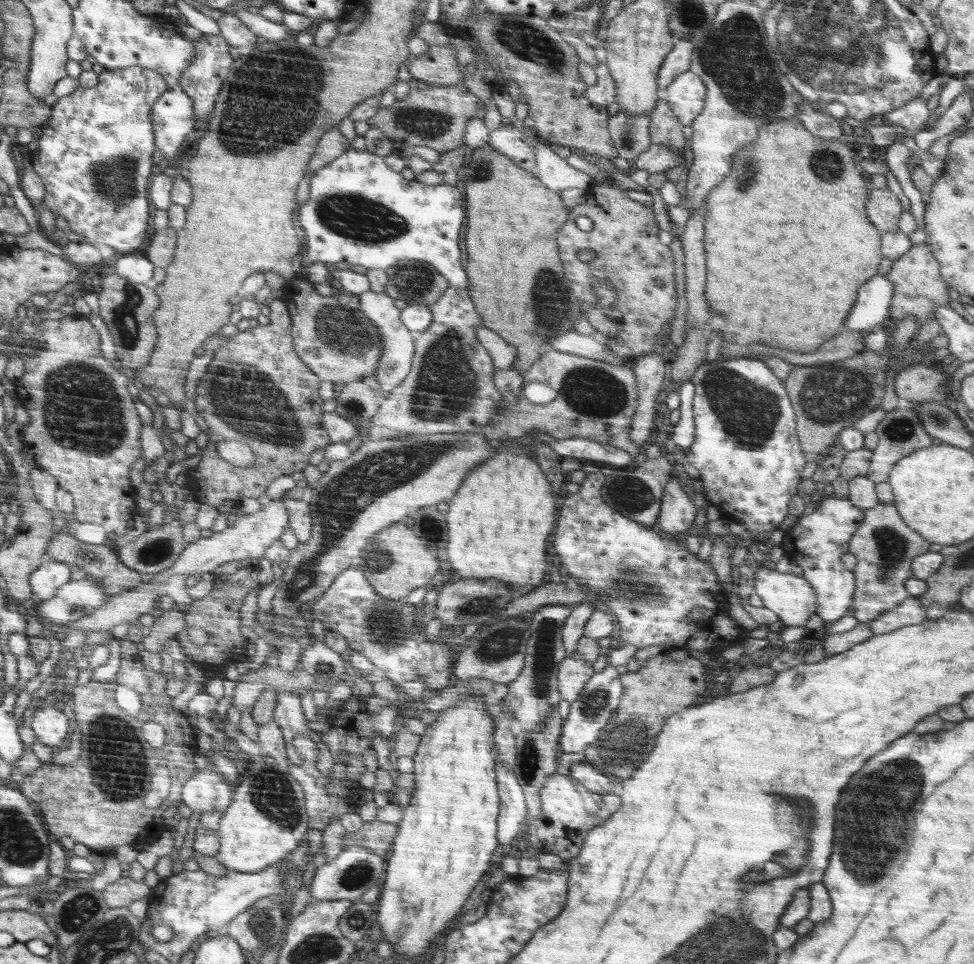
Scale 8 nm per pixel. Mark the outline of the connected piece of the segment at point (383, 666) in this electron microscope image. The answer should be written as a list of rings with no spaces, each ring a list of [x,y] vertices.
[[[352,564],[335,579],[331,587],[316,599],[309,609],[309,616],[316,622],[322,622],[332,632],[338,632],[346,638],[349,650],[361,652],[378,669],[378,673],[388,677],[395,684],[421,681],[429,692],[446,688],[452,670],[452,650],[442,642],[426,642],[422,630],[414,634],[412,612],[415,605],[407,599],[392,600],[384,598],[375,591],[375,587],[366,580],[360,564]]]

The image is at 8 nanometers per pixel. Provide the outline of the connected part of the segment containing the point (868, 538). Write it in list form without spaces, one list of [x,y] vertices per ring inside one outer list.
[[[878,503],[874,508],[863,509],[864,518],[858,525],[856,532],[850,538],[848,553],[856,557],[857,563],[852,572],[855,574],[855,593],[851,607],[854,609],[852,616],[860,623],[876,620],[883,612],[898,606],[910,595],[905,589],[905,582],[913,576],[912,561],[917,556],[928,552],[931,542],[913,531],[901,518],[898,509],[893,503]]]

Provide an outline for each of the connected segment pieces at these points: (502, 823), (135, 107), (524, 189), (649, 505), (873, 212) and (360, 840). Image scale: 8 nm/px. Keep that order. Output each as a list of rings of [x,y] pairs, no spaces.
[[[499,765],[496,770],[500,791],[500,816],[498,818],[500,844],[510,844],[512,839],[523,830],[527,810],[523,790],[513,769]]]
[[[132,66],[128,68],[119,69],[104,69],[98,75],[99,81],[96,86],[92,88],[78,87],[72,94],[65,97],[60,97],[51,107],[51,119],[48,119],[47,127],[42,128],[42,136],[39,139],[38,148],[32,151],[29,157],[33,169],[39,174],[45,188],[46,194],[44,196],[43,204],[46,205],[56,217],[62,216],[64,220],[68,221],[68,225],[72,232],[86,238],[87,243],[105,244],[112,247],[117,252],[130,252],[134,248],[138,248],[148,232],[148,218],[150,218],[150,208],[148,208],[148,178],[152,174],[152,154],[154,154],[154,131],[151,121],[151,108],[158,100],[160,95],[168,90],[167,81],[156,70],[151,68],[144,68],[140,66]]]
[[[485,144],[482,148],[469,148],[466,153],[466,160],[462,168],[466,175],[465,190],[467,193],[467,218],[468,225],[465,226],[465,248],[468,248],[468,265],[467,273],[470,277],[470,284],[468,284],[467,291],[470,295],[472,303],[478,315],[482,318],[484,327],[494,331],[506,342],[516,347],[517,358],[512,364],[512,368],[519,374],[524,374],[541,356],[540,348],[548,343],[548,338],[552,335],[558,335],[562,332],[562,326],[568,322],[566,318],[566,290],[570,286],[570,279],[566,275],[566,270],[563,268],[562,257],[559,253],[558,234],[560,229],[564,227],[567,220],[570,218],[568,208],[565,206],[560,198],[560,193],[556,193],[547,188],[539,177],[534,173],[530,173],[524,169],[522,165],[518,165],[510,156],[496,152],[491,144]]]
[[[666,457],[643,458],[643,462],[632,472],[626,467],[612,467],[614,472],[605,477],[601,488],[602,500],[611,510],[618,511],[622,516],[634,520],[644,526],[656,526],[661,509],[661,498],[665,486],[672,474],[672,466]]]
[[[890,188],[871,191],[866,212],[872,225],[881,233],[898,232],[898,220],[903,214],[901,203]]]
[[[378,820],[366,822],[354,833],[346,831],[343,846],[362,845],[384,858],[391,852],[390,848],[398,829],[398,824],[388,824]]]

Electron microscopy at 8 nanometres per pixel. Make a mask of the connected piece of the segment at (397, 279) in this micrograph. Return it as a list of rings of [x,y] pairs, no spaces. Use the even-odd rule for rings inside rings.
[[[404,259],[395,266],[396,268],[386,270],[386,294],[390,294],[394,300],[404,302],[406,307],[432,306],[450,286],[430,264],[412,264],[411,260]]]

